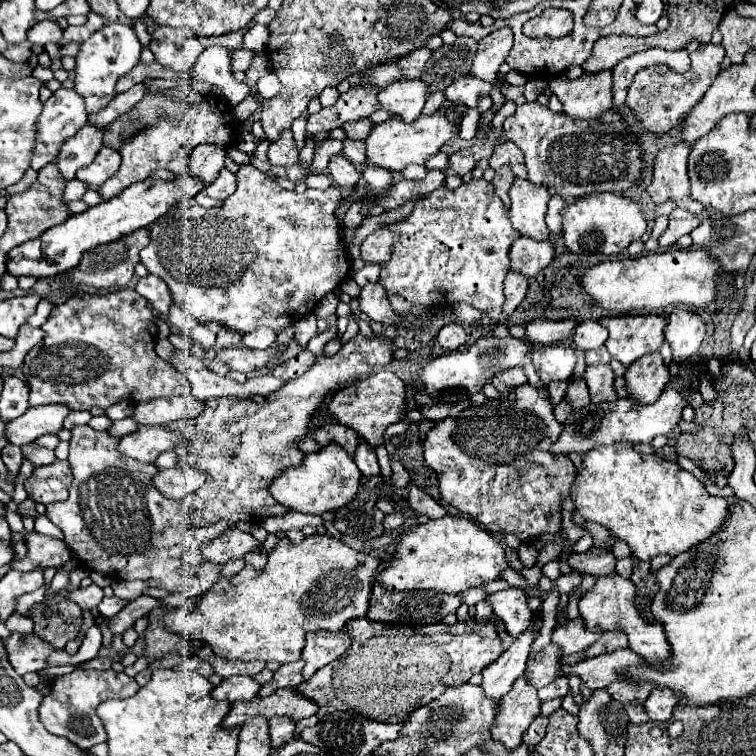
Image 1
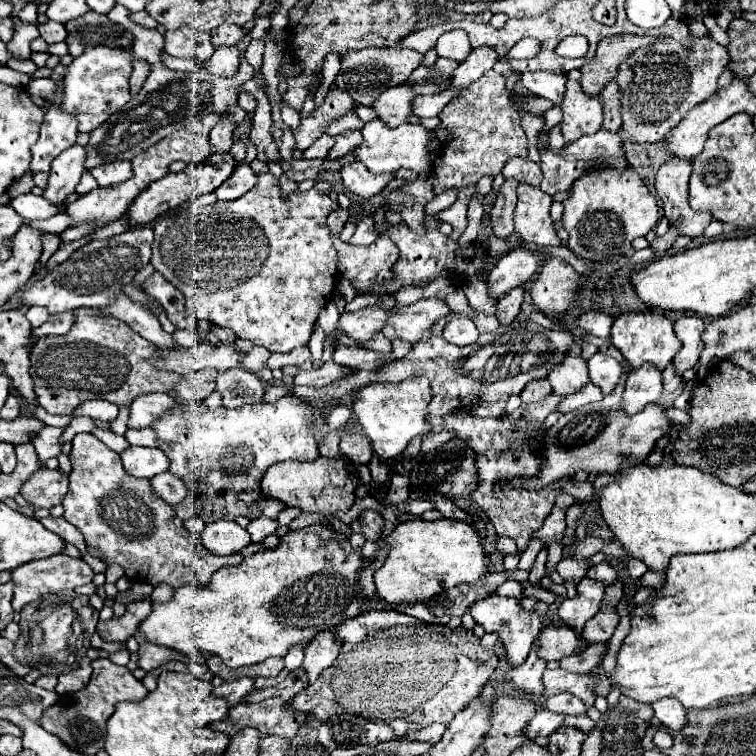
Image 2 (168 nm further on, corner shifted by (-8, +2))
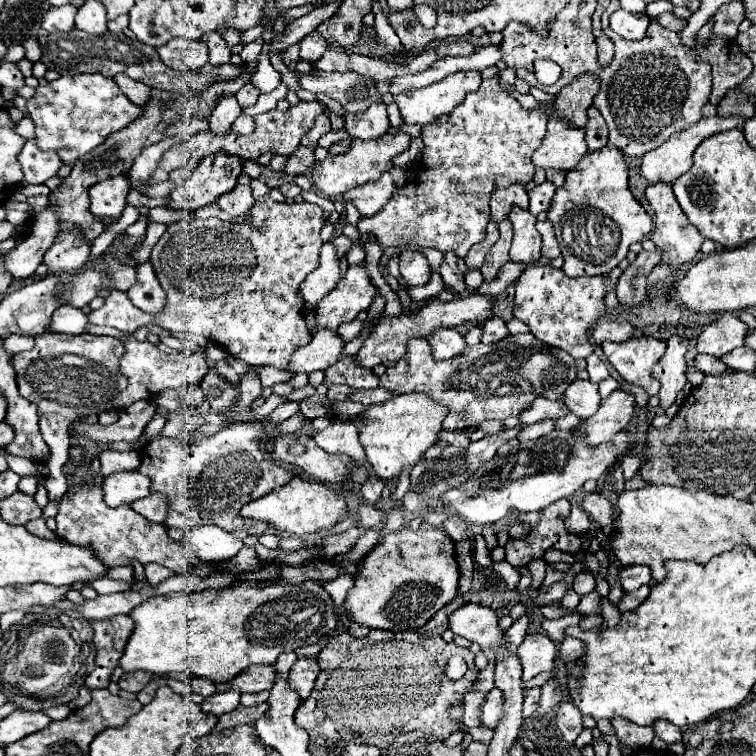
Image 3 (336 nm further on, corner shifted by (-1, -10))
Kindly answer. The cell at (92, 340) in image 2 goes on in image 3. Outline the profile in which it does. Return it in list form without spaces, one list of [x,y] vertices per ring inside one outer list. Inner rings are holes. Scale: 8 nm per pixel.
[[[46,332],[36,338],[34,350],[14,356],[14,368],[20,394],[38,406],[38,426],[44,442],[50,446],[48,480],[46,490],[50,500],[60,500],[68,488],[68,478],[62,466],[68,460],[70,434],[68,424],[78,416],[100,414],[116,410],[114,400],[126,388],[126,378],[120,372],[120,358],[124,356],[124,344],[110,336],[64,336]],[[72,354],[72,356],[64,356]],[[90,360],[90,362],[88,362]]]

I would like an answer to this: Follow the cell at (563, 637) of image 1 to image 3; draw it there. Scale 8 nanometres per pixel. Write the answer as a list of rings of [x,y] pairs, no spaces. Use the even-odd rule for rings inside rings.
[[[528,634],[518,646],[518,656],[524,666],[522,680],[530,680],[540,672],[552,672],[556,660],[556,644],[546,634]]]

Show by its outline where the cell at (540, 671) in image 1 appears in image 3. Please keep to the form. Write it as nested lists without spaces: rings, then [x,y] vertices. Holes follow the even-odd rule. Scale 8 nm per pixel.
[[[492,688],[490,694],[488,694],[488,698],[486,698],[486,704],[482,706],[480,724],[494,730],[496,724],[500,722],[500,718],[504,716],[502,706],[504,706],[504,694],[502,694],[498,688]]]

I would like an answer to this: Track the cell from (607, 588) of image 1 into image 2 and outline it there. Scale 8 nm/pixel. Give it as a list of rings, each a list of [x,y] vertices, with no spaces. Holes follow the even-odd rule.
[[[603,606],[583,628],[583,638],[587,644],[597,644],[597,642],[607,642],[611,634],[615,632],[619,624],[619,614],[615,606]]]

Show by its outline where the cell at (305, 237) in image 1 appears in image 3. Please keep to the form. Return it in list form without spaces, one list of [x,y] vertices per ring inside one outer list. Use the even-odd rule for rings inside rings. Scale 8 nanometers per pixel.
[[[262,196],[262,198],[256,198],[254,206],[250,208],[250,220],[248,222],[238,222],[238,224],[232,224],[232,222],[224,222],[220,218],[206,218],[206,220],[190,220],[190,222],[178,222],[178,224],[170,224],[168,230],[160,236],[160,240],[156,242],[154,250],[152,250],[152,266],[154,270],[158,272],[158,278],[160,278],[160,284],[166,292],[166,308],[160,316],[148,316],[144,312],[140,312],[131,300],[128,298],[126,292],[118,292],[118,290],[112,290],[110,296],[106,298],[104,306],[98,308],[98,310],[92,310],[88,314],[90,322],[92,324],[98,324],[98,326],[114,326],[122,332],[134,332],[138,330],[140,326],[144,324],[158,324],[170,332],[192,332],[192,334],[202,334],[206,340],[218,344],[220,348],[228,350],[234,358],[240,358],[244,360],[248,366],[254,366],[254,368],[260,368],[260,366],[274,366],[278,370],[286,370],[288,364],[290,364],[290,358],[292,354],[306,346],[310,340],[312,340],[312,334],[308,332],[306,328],[306,322],[304,322],[304,314],[300,314],[304,310],[304,298],[300,294],[300,284],[304,282],[306,274],[312,272],[316,266],[318,266],[318,252],[320,252],[320,246],[322,246],[322,240],[320,240],[320,230],[324,226],[324,216],[322,216],[322,208],[318,208],[316,204],[310,204],[310,202],[274,202],[270,200],[268,196]]]

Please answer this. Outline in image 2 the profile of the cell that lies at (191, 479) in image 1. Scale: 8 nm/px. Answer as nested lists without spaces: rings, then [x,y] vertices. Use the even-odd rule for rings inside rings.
[[[161,472],[159,476],[153,476],[151,478],[151,488],[169,506],[175,506],[175,504],[183,502],[187,498],[187,494],[189,494],[189,490],[183,484],[183,480],[173,476],[171,472]]]

